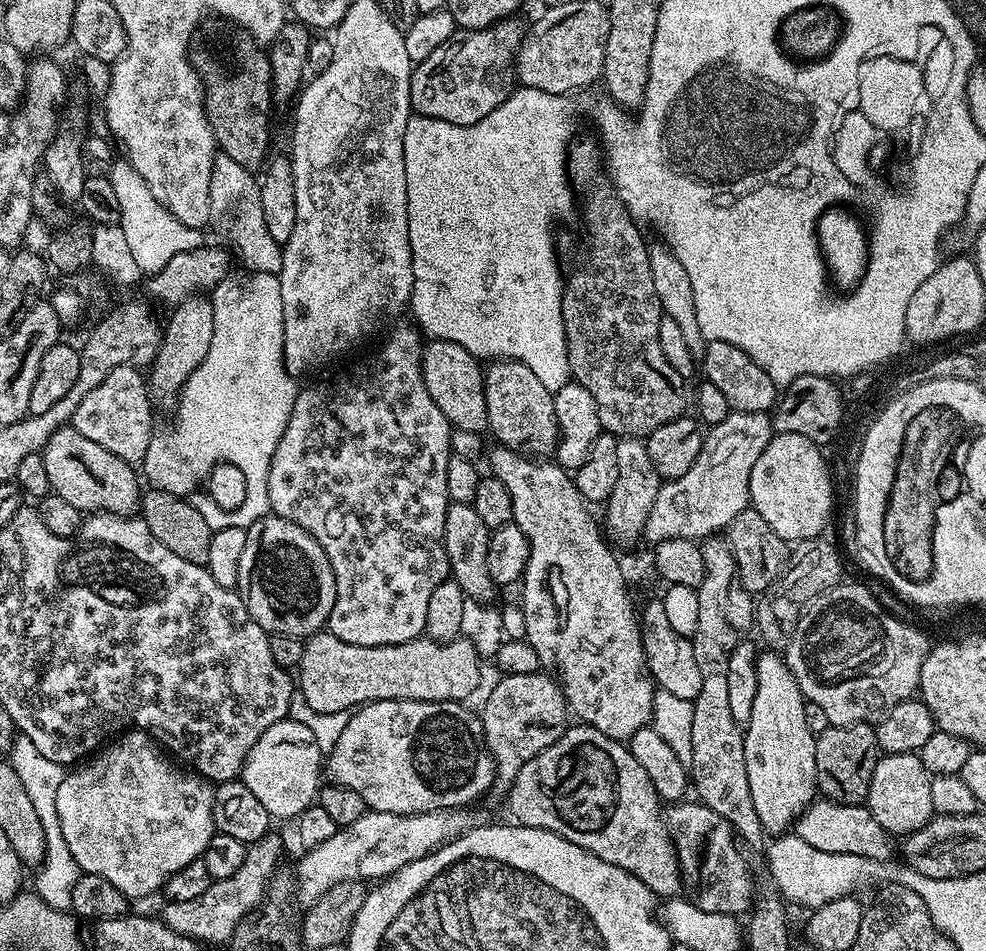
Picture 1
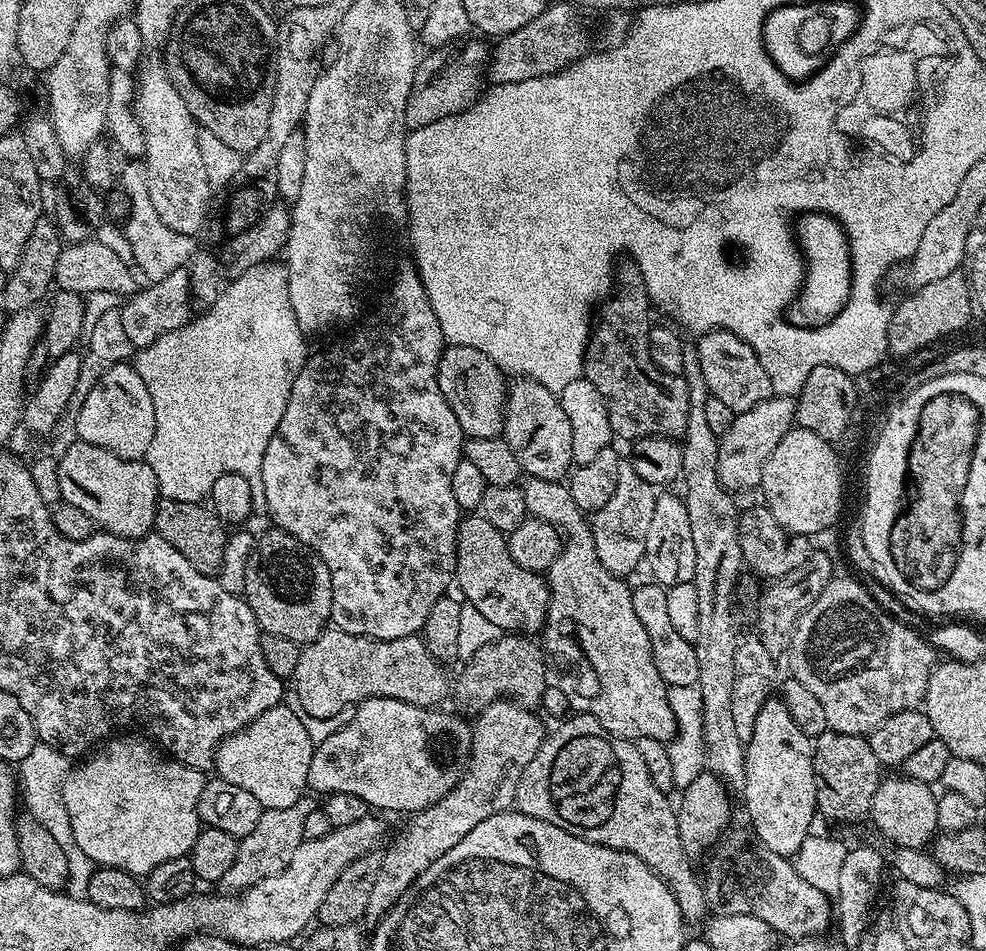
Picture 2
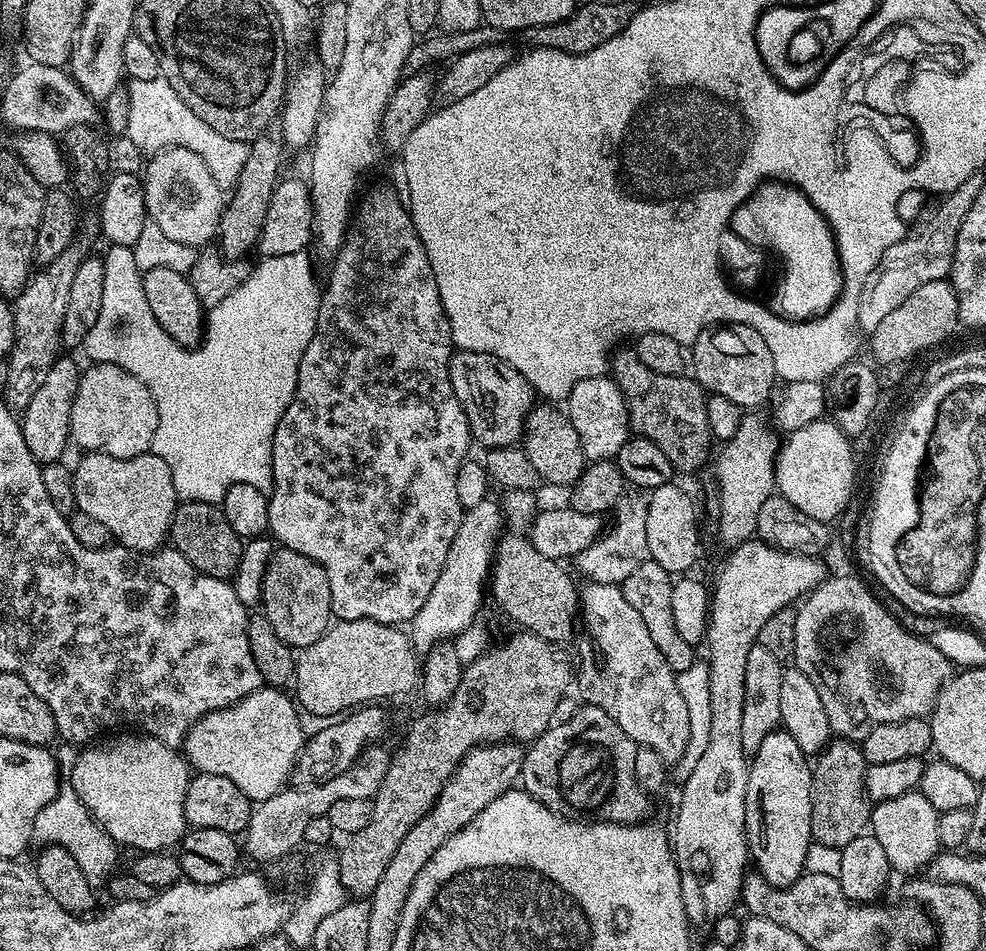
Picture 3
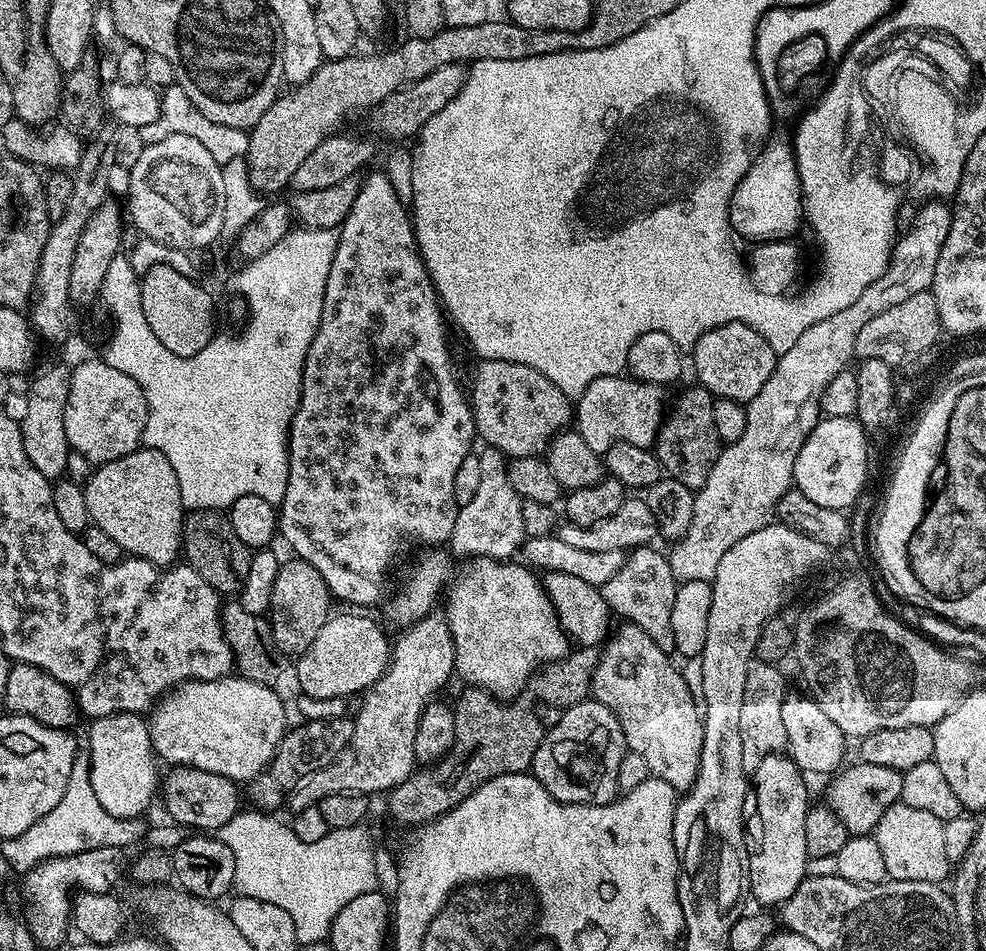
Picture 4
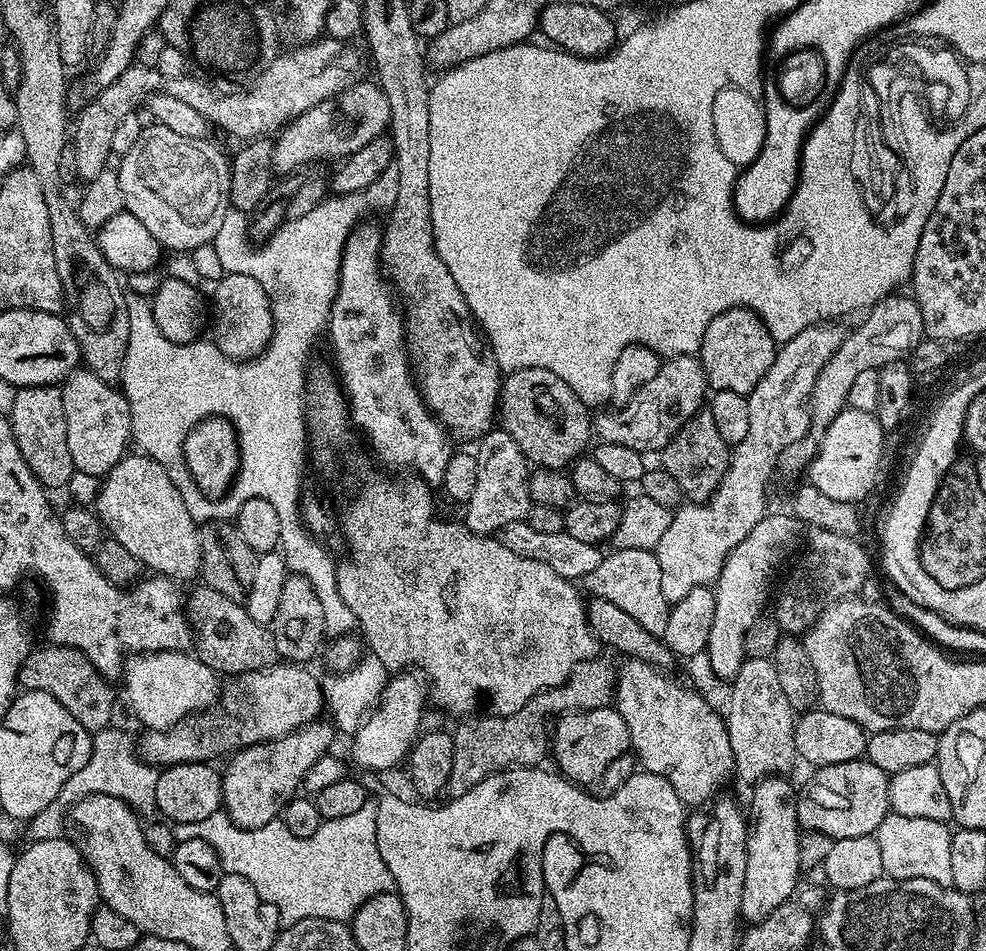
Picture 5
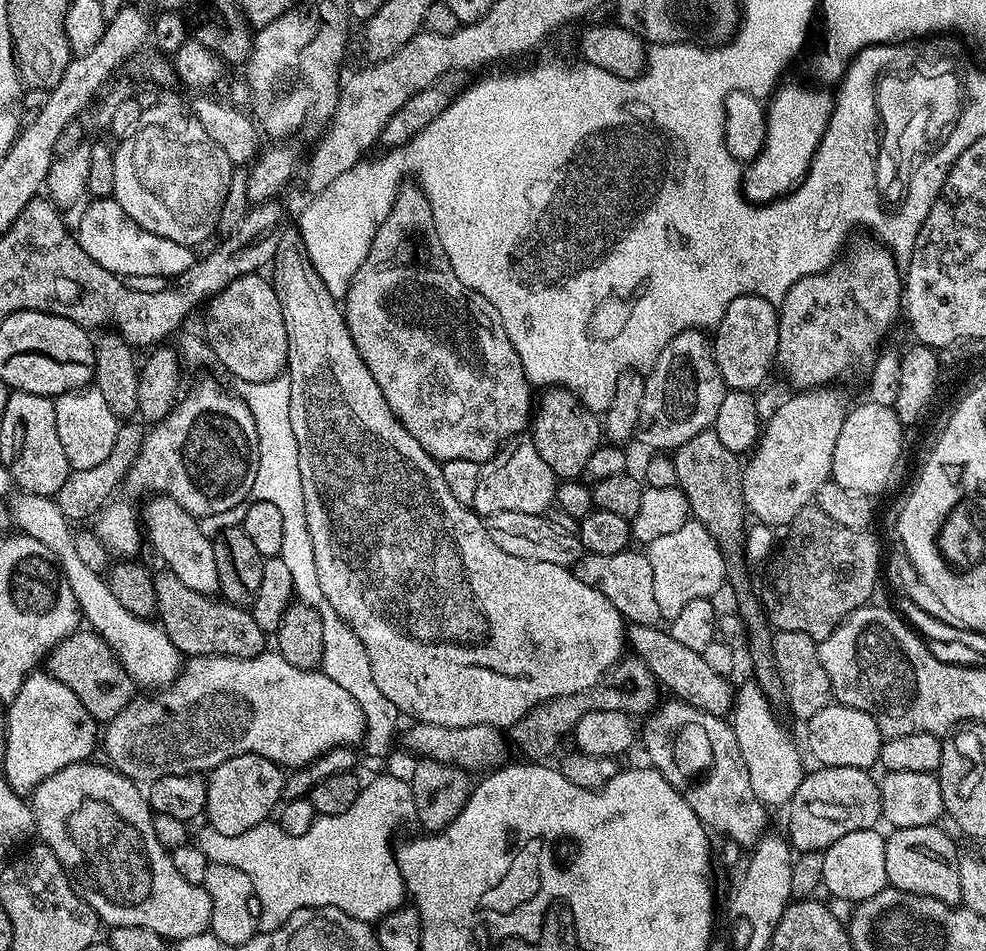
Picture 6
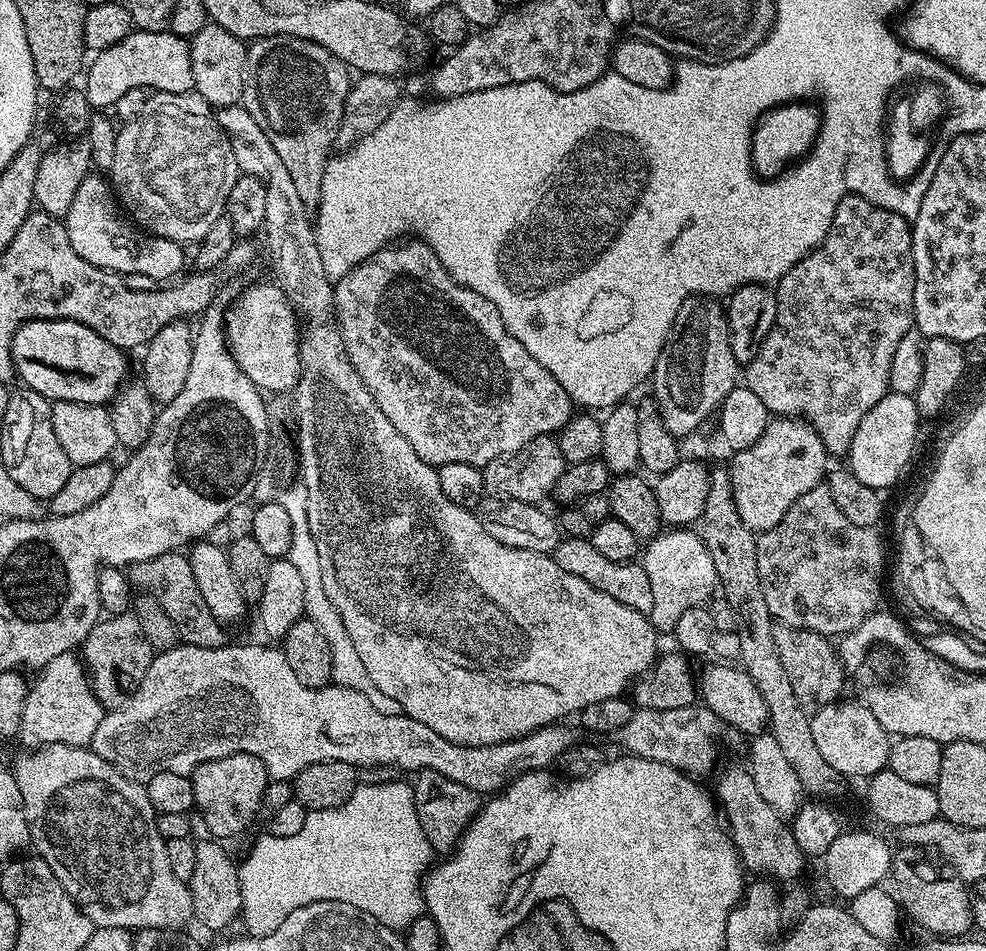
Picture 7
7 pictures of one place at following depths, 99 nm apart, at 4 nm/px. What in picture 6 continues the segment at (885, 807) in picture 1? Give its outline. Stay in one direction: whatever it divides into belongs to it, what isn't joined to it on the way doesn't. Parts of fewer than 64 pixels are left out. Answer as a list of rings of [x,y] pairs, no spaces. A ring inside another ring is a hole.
[[[931,824],[892,828],[889,833],[884,841],[886,878],[889,885],[903,892],[934,898],[938,902],[959,905],[962,886],[958,882],[958,866],[962,856],[961,853],[956,853],[955,842],[940,829],[940,826]]]

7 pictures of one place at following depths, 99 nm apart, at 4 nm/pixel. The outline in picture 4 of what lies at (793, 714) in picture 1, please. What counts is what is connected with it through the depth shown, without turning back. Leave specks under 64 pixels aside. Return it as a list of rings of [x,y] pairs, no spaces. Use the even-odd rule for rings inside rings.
[[[775,752],[770,758],[762,758],[750,774],[750,811],[746,816],[748,850],[748,891],[751,899],[760,904],[779,906],[784,903],[804,880],[810,859],[806,850],[806,814],[810,807],[805,773],[788,754]]]

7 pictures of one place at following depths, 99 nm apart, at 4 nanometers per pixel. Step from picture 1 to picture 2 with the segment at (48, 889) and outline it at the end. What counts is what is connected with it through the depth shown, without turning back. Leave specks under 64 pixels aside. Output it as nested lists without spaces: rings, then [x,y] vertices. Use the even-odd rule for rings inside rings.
[[[38,742],[30,750],[30,754],[26,754],[26,758],[21,760],[18,765],[18,788],[22,793],[23,807],[34,818],[38,818],[38,822],[42,822],[42,826],[46,826],[46,830],[50,830],[54,842],[58,842],[58,846],[62,846],[62,854],[66,854],[68,863],[66,891],[68,895],[82,900],[89,895],[88,887],[90,889],[93,887],[94,865],[90,858],[86,858],[82,846],[78,846],[78,842],[74,840],[74,830],[70,830],[70,814],[66,814],[66,802],[62,794],[62,786],[69,771],[69,757],[54,750],[54,746]]]

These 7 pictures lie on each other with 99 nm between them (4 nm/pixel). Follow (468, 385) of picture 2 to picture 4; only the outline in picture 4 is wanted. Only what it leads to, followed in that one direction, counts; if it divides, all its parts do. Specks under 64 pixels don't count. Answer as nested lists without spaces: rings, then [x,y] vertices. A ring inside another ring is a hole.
[[[480,360],[472,372],[470,403],[476,435],[505,457],[540,456],[553,436],[565,431],[574,416],[570,398],[544,374],[530,366],[505,360]]]

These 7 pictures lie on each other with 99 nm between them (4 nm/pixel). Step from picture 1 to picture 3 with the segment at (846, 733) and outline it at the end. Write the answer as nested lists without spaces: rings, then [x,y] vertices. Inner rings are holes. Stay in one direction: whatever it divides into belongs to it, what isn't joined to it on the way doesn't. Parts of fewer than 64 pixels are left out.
[[[836,738],[827,743],[815,757],[812,764],[812,813],[810,814],[810,830],[815,843],[842,849],[850,842],[854,842],[854,838],[869,831],[874,804],[868,799],[868,791],[864,788],[864,775],[868,765],[859,743],[843,738]]]

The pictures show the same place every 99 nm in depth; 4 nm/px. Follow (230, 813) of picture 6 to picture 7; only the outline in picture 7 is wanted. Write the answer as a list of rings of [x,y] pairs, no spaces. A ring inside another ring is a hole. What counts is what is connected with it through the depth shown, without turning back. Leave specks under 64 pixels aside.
[[[230,754],[226,758],[218,758],[210,762],[202,762],[192,771],[192,785],[194,786],[195,811],[200,812],[204,824],[208,827],[207,835],[220,842],[228,842],[231,836],[240,836],[256,820],[256,815],[261,815],[263,795],[270,781],[266,766],[257,756],[250,754]]]

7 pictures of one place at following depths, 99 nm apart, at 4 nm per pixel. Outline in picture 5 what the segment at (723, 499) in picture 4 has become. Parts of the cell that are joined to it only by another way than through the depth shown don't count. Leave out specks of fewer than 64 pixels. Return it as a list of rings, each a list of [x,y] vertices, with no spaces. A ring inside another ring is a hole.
[[[839,323],[811,324],[806,330],[794,334],[794,338],[783,341],[777,347],[770,370],[766,370],[762,382],[758,382],[758,386],[754,386],[754,390],[747,395],[750,426],[746,438],[742,438],[742,442],[738,442],[731,449],[724,481],[707,502],[684,502],[673,511],[670,526],[666,526],[666,534],[658,538],[658,546],[654,549],[658,566],[662,569],[662,594],[666,594],[669,604],[677,604],[682,598],[686,598],[686,594],[690,594],[690,590],[715,585],[716,579],[722,574],[722,566],[730,550],[734,550],[734,546],[738,546],[738,542],[742,542],[742,538],[746,538],[746,534],[750,534],[750,530],[754,530],[754,526],[758,526],[758,522],[762,522],[762,518],[769,511],[768,483],[771,482],[772,475],[777,475],[780,455],[788,446],[809,435],[809,397],[822,366],[830,362],[830,358],[844,341],[845,329],[840,329],[836,324]]]

